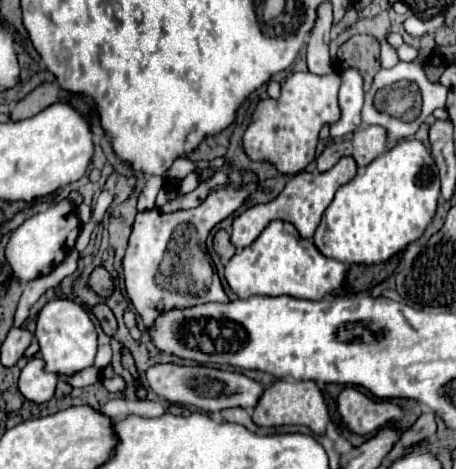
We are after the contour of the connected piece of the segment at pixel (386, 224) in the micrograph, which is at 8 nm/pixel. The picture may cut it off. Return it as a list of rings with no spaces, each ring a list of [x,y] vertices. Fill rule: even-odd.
[[[404,139],[336,191],[314,233],[314,245],[322,255],[346,265],[384,263],[422,237],[436,213],[438,195],[438,167],[428,147],[418,139]]]

